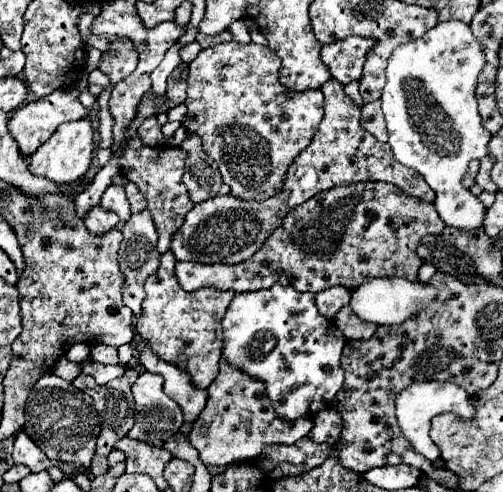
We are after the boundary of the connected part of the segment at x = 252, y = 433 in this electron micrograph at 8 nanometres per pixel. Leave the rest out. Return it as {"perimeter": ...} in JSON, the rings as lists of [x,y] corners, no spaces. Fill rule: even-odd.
{"perimeter":[[[220,359],[220,373],[216,381],[208,387],[208,403],[206,409],[194,421],[194,429],[188,435],[188,441],[198,451],[204,463],[212,465],[230,465],[244,459],[252,459],[260,455],[266,445],[284,443],[292,445],[298,439],[306,437],[314,427],[310,417],[300,417],[294,423],[280,419],[266,395],[266,385],[258,379],[252,379],[244,371],[236,371],[234,365]]]}

